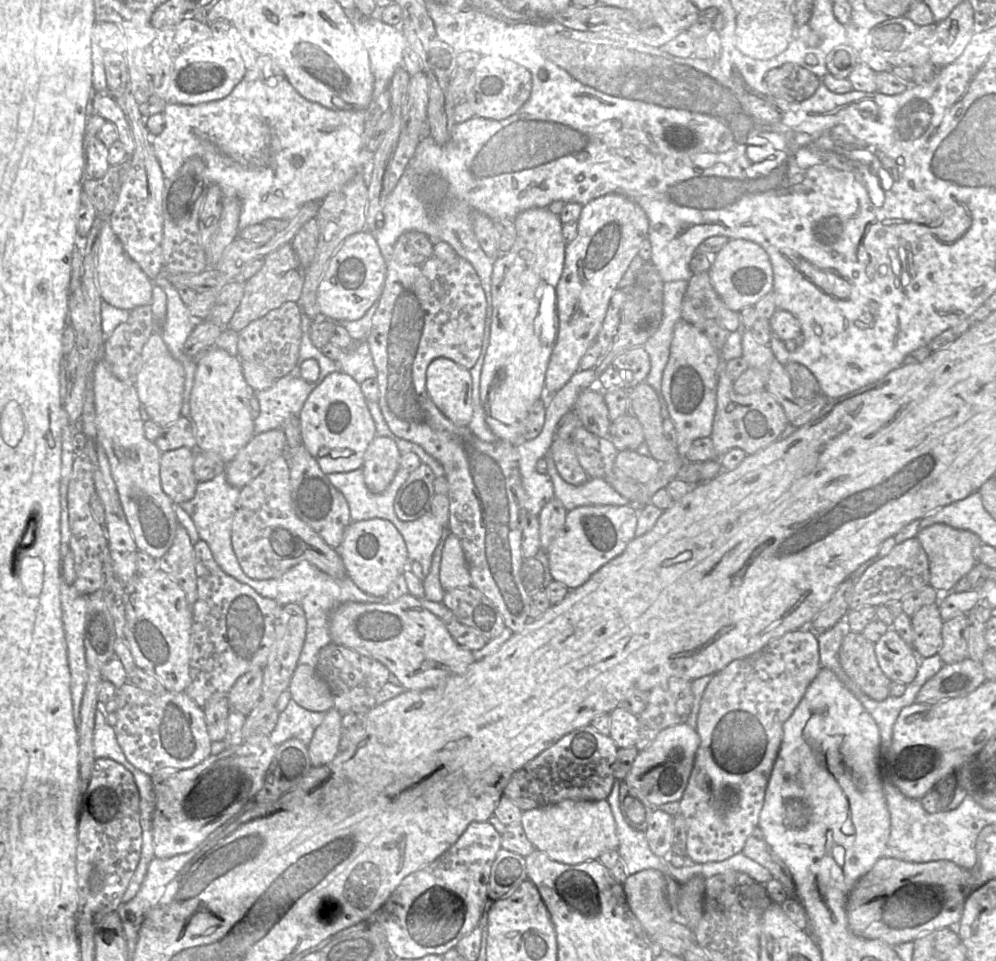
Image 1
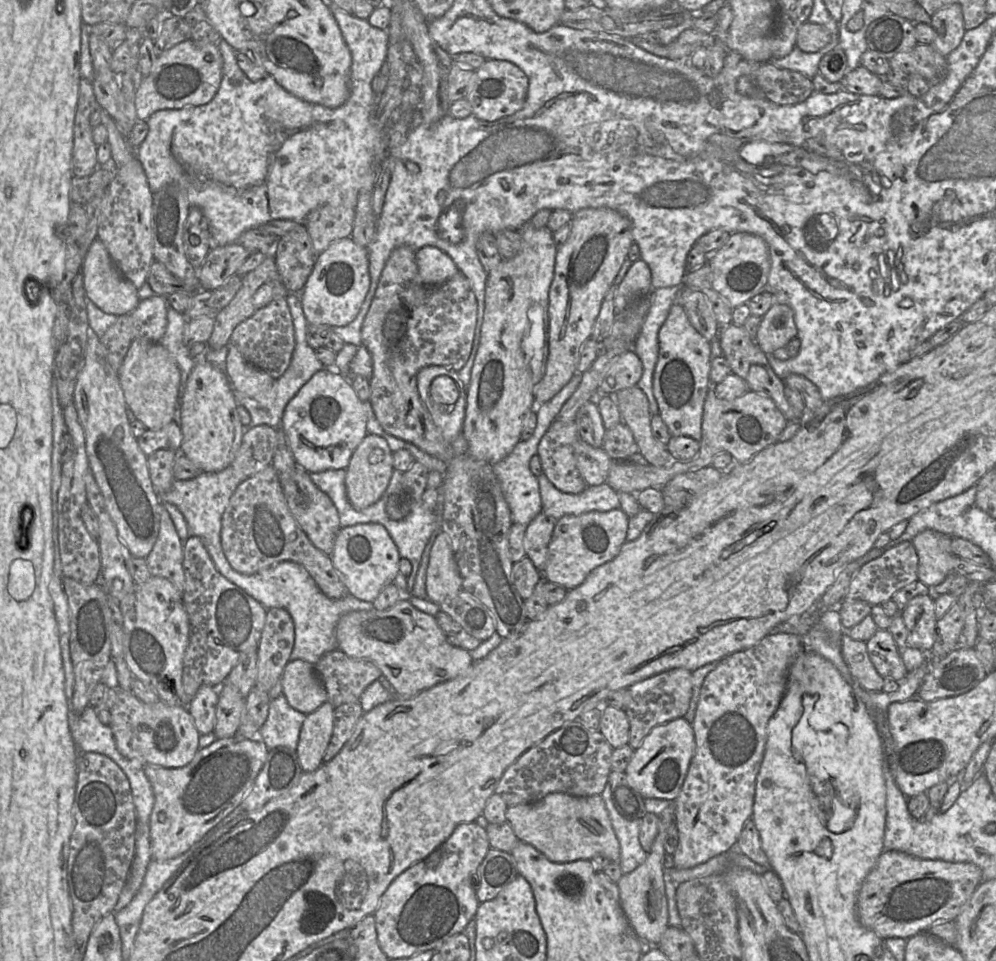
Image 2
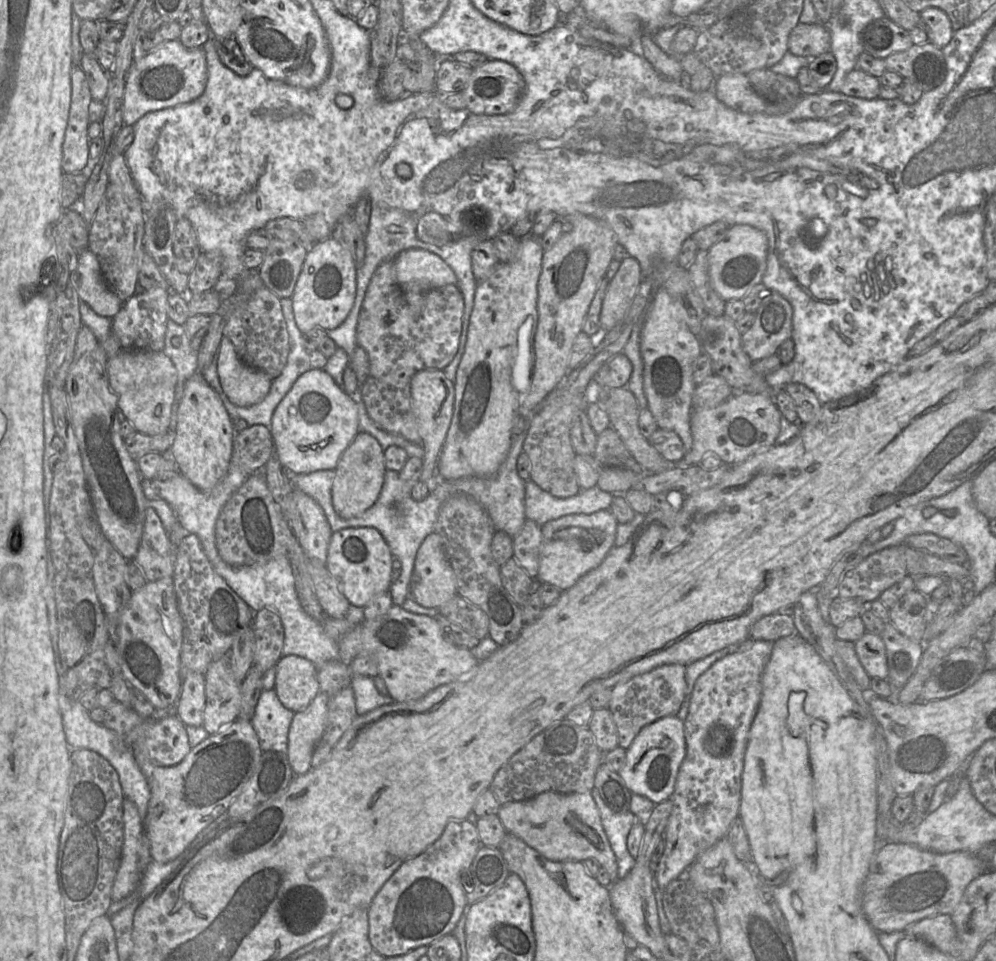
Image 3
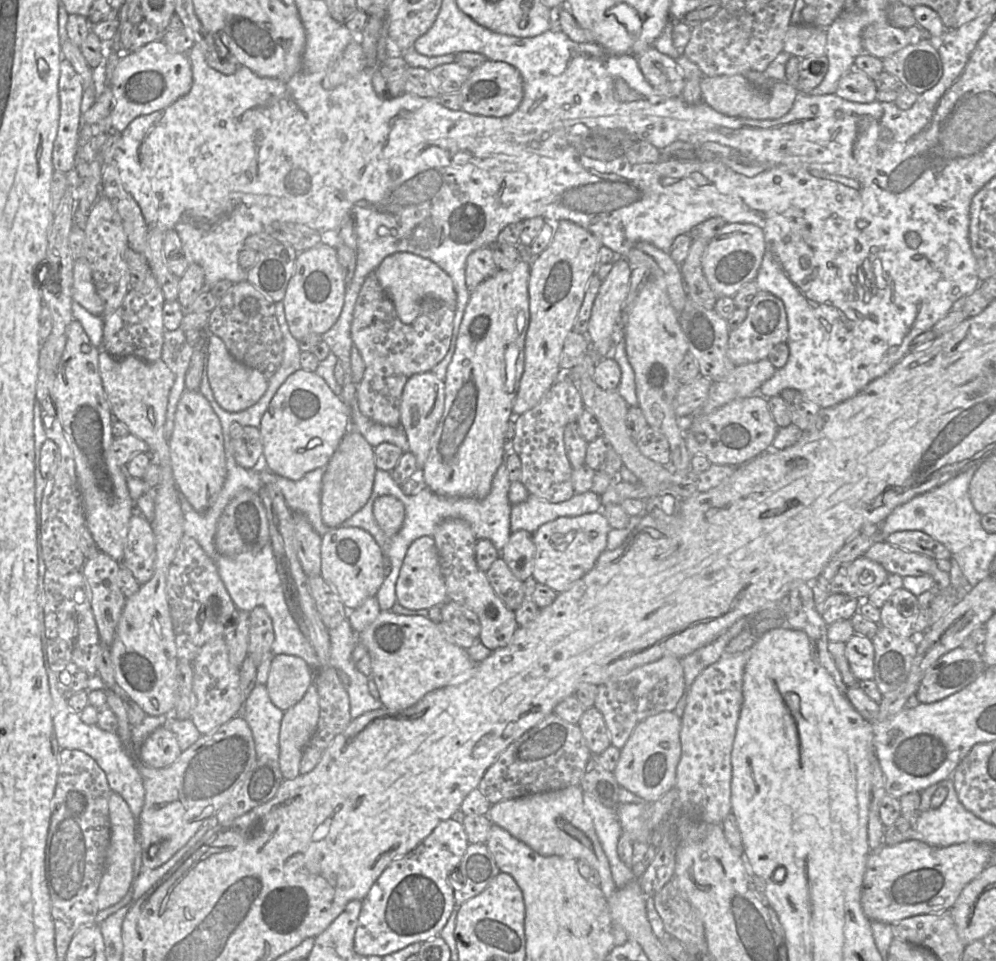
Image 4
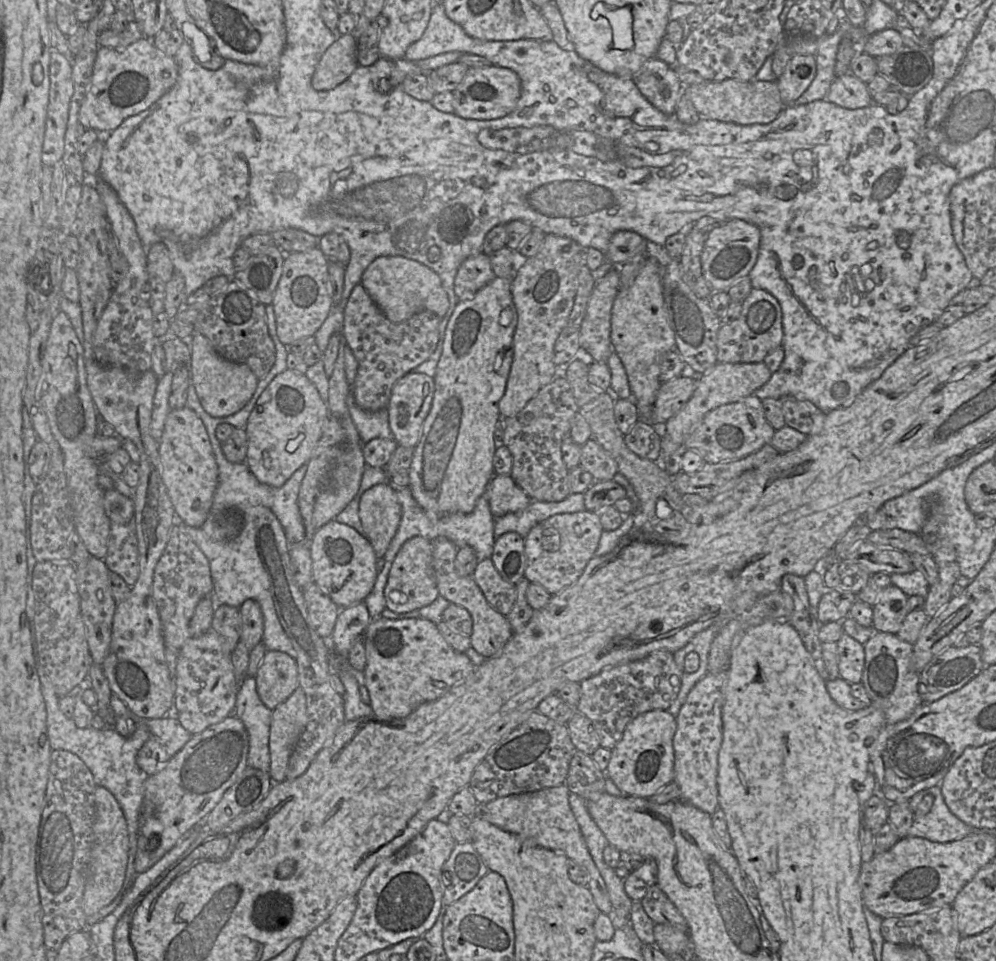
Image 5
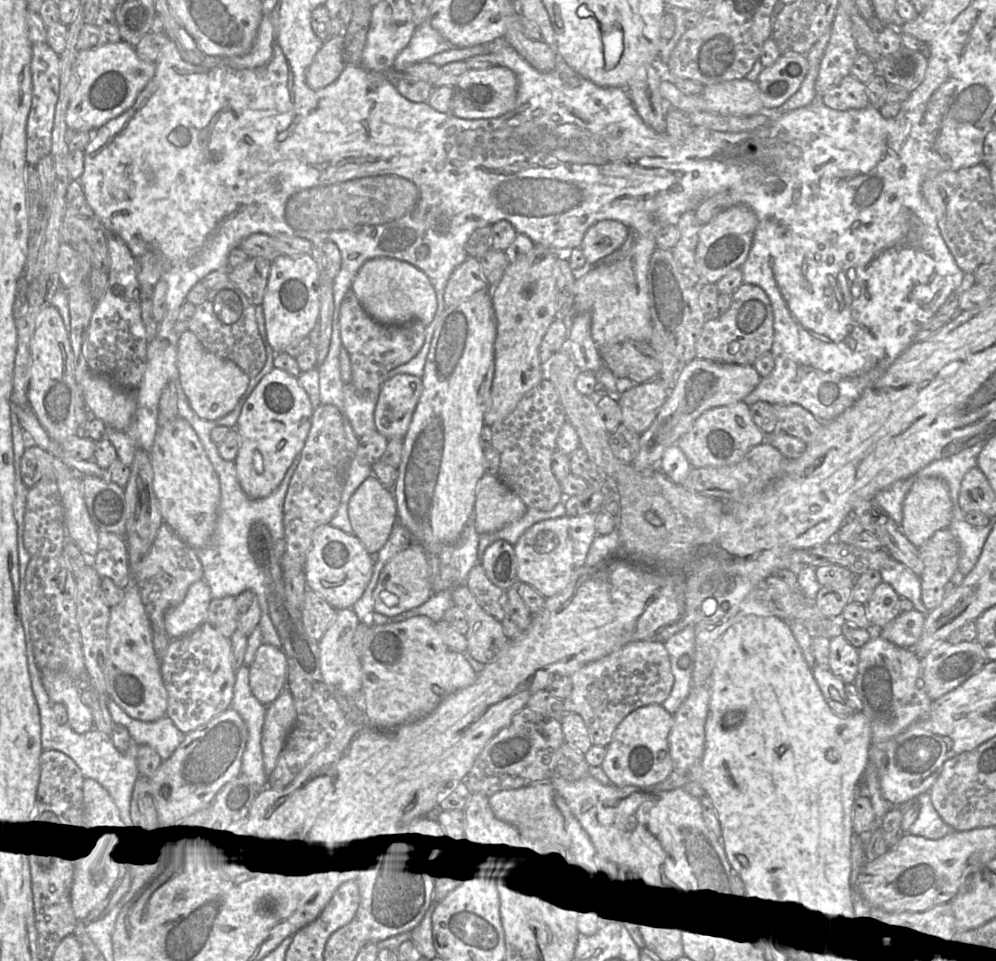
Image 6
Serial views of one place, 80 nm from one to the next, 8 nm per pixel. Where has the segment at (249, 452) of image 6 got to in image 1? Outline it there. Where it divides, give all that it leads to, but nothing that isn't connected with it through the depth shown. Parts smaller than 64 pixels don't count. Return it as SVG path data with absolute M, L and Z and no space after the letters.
M340 372L327 375L313 389L299 412L298 419L302 444L327 475L360 469L365 451L377 437L360 384Z

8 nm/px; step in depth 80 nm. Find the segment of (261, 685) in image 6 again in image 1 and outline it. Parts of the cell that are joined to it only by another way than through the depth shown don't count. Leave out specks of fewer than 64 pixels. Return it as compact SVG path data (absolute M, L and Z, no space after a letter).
M297 665L288 692L295 703L309 711L327 712L334 707L329 686L309 665Z

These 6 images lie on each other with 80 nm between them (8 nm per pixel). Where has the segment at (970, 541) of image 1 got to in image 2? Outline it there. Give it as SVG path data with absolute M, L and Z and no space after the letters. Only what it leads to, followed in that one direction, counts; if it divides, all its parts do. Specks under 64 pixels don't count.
M925 530L913 538L912 543L919 558L918 581L933 587L941 584L953 571L953 559L957 558L951 551L950 536L941 534L934 530Z

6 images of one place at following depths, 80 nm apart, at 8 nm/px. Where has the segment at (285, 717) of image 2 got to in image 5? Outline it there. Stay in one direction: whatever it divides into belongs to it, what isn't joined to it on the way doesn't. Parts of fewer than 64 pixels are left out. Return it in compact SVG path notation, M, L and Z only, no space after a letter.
M248 675L238 689L234 714L243 722L249 735L248 767L265 772L269 772L270 769L269 736L272 712L261 701L257 692L255 678Z

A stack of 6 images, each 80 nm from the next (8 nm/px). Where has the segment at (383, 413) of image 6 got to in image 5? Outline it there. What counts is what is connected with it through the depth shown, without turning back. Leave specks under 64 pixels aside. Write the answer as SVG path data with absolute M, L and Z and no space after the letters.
M411 372L393 386L387 407L389 426L399 445L413 449L435 394L434 378Z

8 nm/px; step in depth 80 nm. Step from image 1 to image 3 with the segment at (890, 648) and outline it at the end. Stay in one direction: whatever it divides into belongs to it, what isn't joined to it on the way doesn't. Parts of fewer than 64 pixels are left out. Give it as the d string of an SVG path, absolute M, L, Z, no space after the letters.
M865 633L855 641L855 649L861 665L871 678L887 677L885 645L880 634Z

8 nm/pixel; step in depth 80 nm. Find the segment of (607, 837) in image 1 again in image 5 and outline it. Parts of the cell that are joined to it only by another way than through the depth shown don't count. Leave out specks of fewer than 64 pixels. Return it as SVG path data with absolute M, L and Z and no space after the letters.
M566 785L544 788L533 792L498 797L481 806L480 814L491 824L521 836L538 846L563 853L570 860L586 868L590 879L587 888L600 911L611 914L612 904L601 873L599 872L582 836L579 824L572 812Z

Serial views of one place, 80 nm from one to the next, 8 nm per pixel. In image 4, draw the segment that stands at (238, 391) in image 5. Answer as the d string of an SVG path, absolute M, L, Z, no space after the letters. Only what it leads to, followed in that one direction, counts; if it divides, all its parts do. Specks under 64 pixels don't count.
M213 334L203 336L207 342L205 373L216 403L228 412L241 411L254 404L266 391L268 379L234 359L221 338Z

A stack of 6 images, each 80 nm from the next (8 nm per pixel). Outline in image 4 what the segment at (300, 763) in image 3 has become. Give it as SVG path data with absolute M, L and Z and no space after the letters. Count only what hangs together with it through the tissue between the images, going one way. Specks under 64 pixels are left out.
M314 684L303 698L284 711L279 732L279 766L284 779L300 775L303 751L313 736L319 719L319 697Z

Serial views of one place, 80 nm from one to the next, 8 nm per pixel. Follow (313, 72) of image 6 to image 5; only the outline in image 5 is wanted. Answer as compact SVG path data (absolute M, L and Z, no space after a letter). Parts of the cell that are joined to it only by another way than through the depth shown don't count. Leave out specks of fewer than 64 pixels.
M352 34L340 36L322 55L311 79L316 91L331 90L358 67L357 40Z

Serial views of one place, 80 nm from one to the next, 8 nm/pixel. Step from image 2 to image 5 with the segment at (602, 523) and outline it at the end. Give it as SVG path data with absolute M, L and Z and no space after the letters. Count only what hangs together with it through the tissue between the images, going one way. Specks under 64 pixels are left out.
M582 511L558 514L538 523L524 537L526 568L524 578L554 595L571 586L595 555L604 529L599 513Z

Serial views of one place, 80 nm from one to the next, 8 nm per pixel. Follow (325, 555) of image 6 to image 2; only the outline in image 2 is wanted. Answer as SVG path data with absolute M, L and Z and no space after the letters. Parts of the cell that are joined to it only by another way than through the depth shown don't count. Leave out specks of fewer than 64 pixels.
M377 523L343 527L335 539L330 556L343 579L347 594L366 602L372 602L399 573L401 557L397 546L385 527Z

